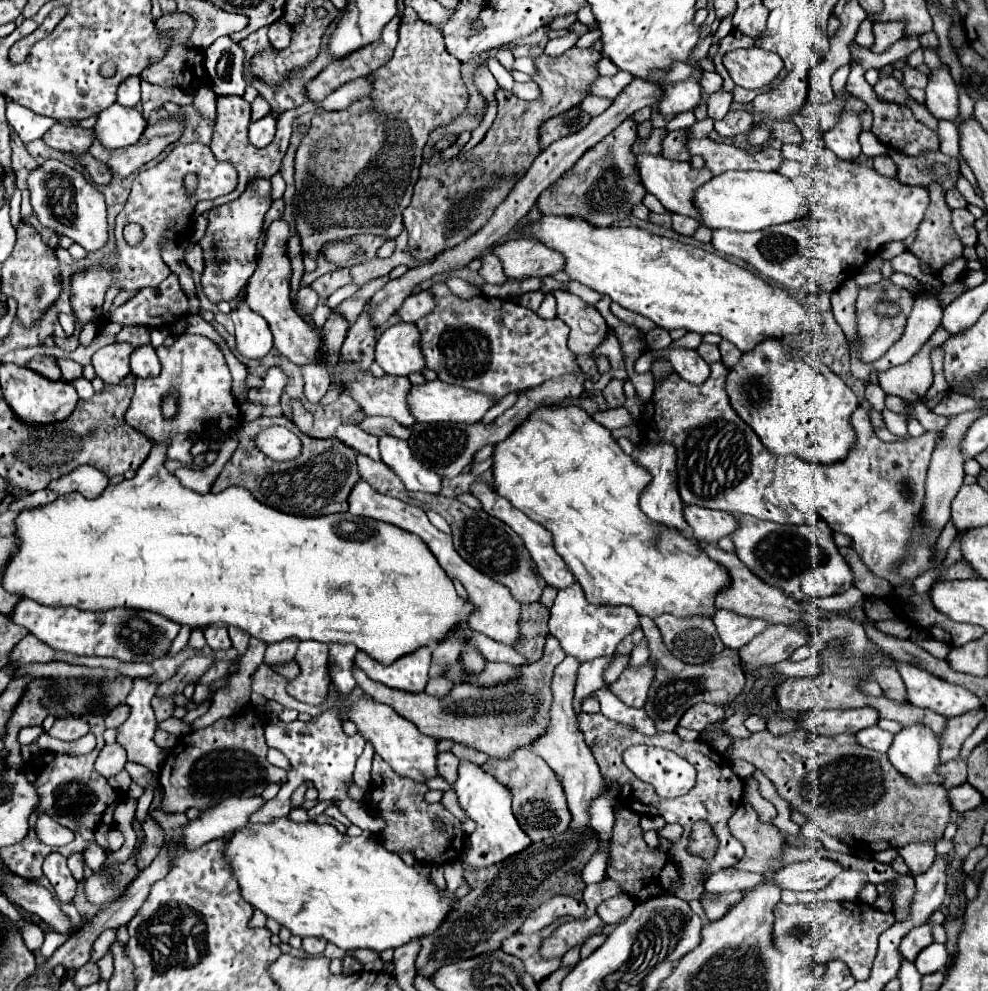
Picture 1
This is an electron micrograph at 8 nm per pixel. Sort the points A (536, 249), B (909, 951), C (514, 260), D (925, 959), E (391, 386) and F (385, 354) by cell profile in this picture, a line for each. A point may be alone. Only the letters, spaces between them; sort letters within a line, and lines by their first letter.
A C
B
D
E
F

